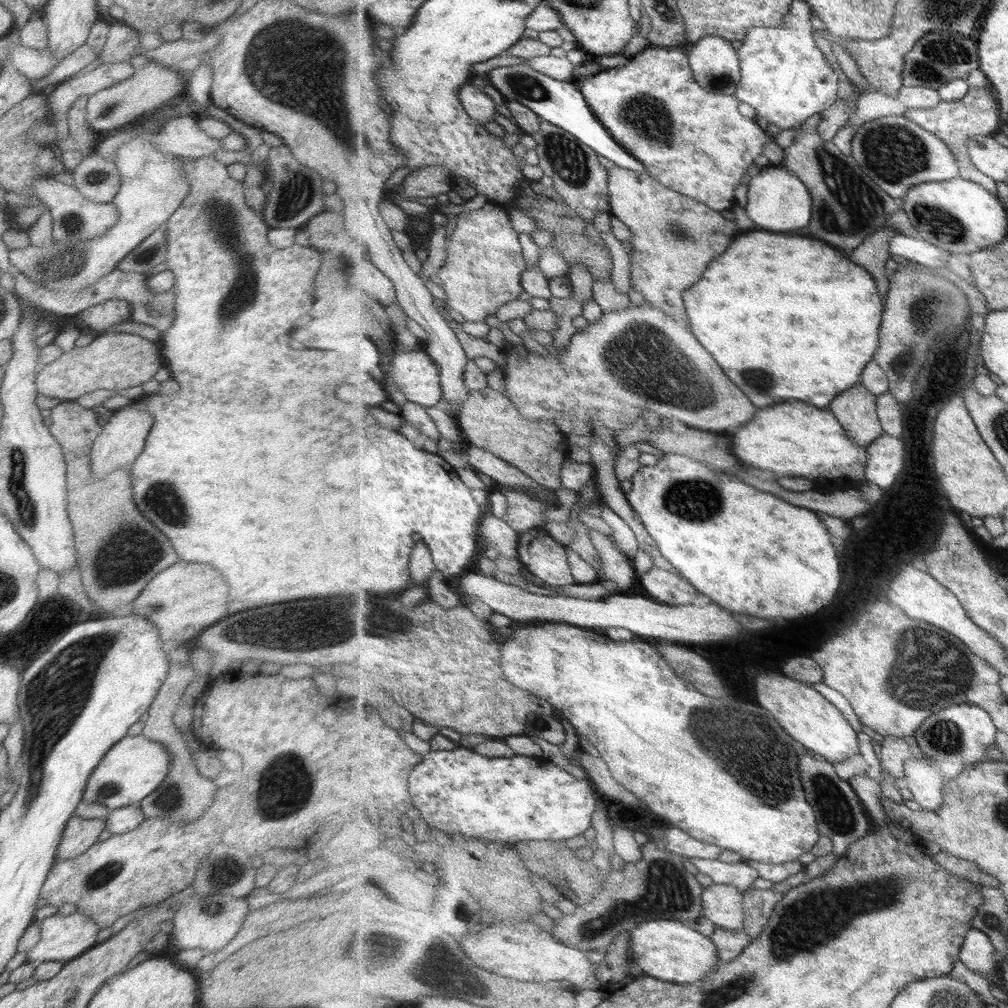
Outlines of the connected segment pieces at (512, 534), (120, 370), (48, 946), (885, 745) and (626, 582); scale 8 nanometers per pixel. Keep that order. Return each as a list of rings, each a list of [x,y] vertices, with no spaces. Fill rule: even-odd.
[[[498,512],[487,514],[478,528],[478,543],[493,547],[499,555],[521,559],[522,536],[512,525],[502,519]]]
[[[104,332],[97,334],[88,346],[75,346],[63,352],[58,361],[40,368],[35,384],[38,395],[58,398],[62,401],[76,401],[95,390],[119,391],[143,385],[165,366],[160,344],[137,334]]]
[[[78,911],[67,916],[55,913],[38,922],[38,925],[41,932],[40,940],[30,952],[27,952],[28,961],[35,963],[48,961],[67,963],[96,945],[96,938],[101,929],[90,916],[80,914]]]
[[[888,736],[882,742],[881,762],[885,772],[892,772],[896,778],[905,781],[906,760],[914,758],[913,746],[898,736]]]
[[[590,528],[590,535],[594,539],[596,549],[600,551],[608,580],[616,582],[618,593],[628,592],[632,588],[634,580],[639,578],[634,568],[633,559],[626,552],[622,552],[618,542],[608,534],[604,534],[602,530]]]

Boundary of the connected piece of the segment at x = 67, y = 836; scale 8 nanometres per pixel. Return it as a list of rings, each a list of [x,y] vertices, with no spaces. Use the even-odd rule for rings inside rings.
[[[76,814],[72,815],[62,835],[56,861],[71,860],[81,856],[97,844],[99,836],[105,829],[106,816],[86,819]]]

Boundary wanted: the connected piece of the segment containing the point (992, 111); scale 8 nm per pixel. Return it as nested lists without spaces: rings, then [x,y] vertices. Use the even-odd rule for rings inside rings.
[[[992,84],[992,88],[988,90],[976,90],[971,88],[968,96],[961,101],[942,101],[938,107],[934,107],[932,110],[928,109],[908,109],[906,117],[912,119],[914,122],[920,124],[926,128],[926,130],[932,131],[936,136],[944,139],[944,142],[948,143],[951,147],[952,153],[957,157],[960,162],[960,168],[962,168],[962,177],[972,180],[972,182],[978,182],[992,191],[992,194],[998,196],[998,182],[995,178],[988,176],[983,170],[980,170],[976,166],[975,162],[970,155],[968,148],[968,139],[976,135],[993,135],[1001,132],[1000,126],[1002,126],[1006,120],[1003,118],[1002,106],[997,99],[997,90]]]

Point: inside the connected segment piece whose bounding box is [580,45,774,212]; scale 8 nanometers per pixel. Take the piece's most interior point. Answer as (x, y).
(704, 147)

